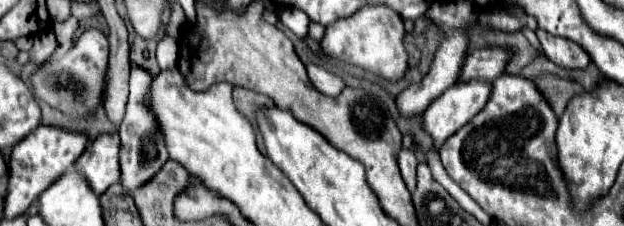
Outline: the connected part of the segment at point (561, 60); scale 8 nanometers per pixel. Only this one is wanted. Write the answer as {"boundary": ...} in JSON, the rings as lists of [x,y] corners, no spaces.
{"boundary":[[[537,29],[537,37],[543,45],[545,57],[551,59],[559,67],[585,69],[591,63],[589,55],[577,43],[573,43],[565,37],[553,37],[549,33],[541,33],[541,29]]]}

